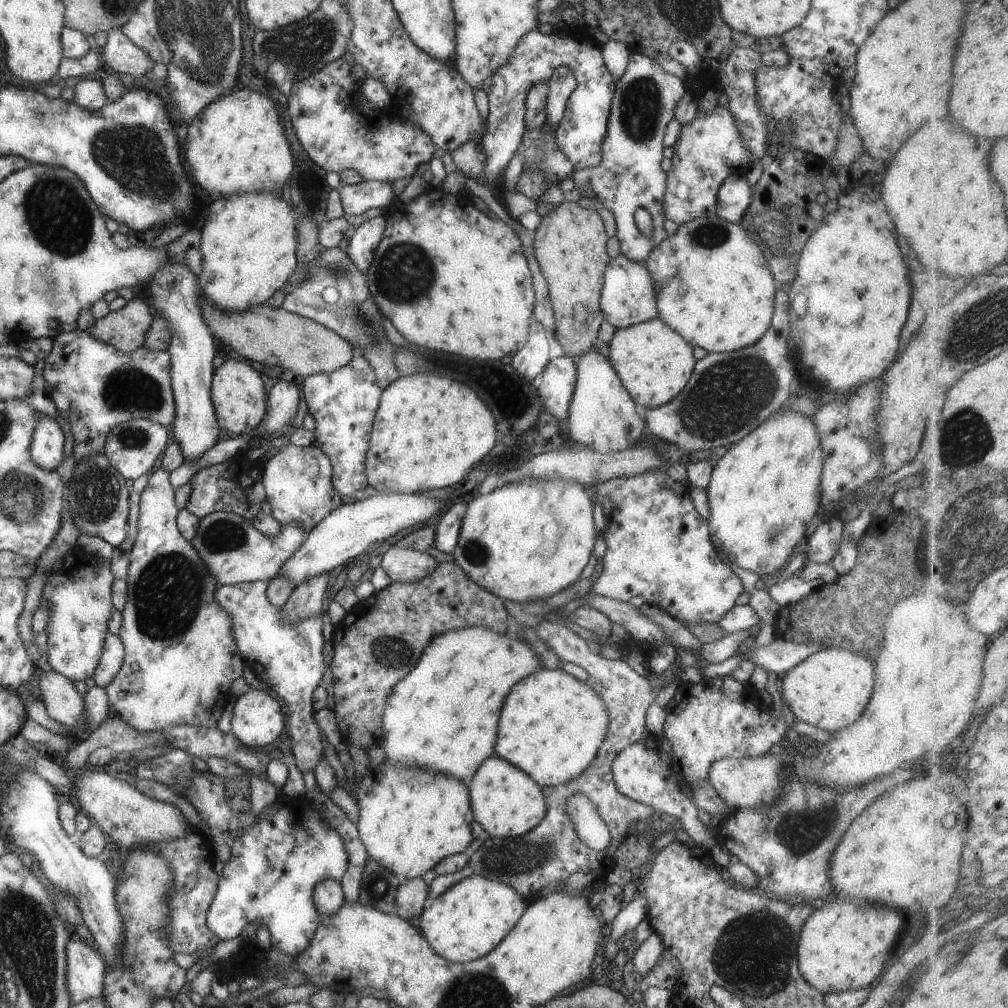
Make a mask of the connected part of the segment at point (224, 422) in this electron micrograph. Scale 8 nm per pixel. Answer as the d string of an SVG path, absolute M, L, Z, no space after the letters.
M225 360L215 366L210 383L210 400L219 428L230 436L247 434L263 418L266 410L266 394L259 374L241 360Z

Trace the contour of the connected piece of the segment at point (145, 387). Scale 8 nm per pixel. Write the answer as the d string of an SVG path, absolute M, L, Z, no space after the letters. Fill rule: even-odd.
M78 329L60 333L52 344L44 359L45 387L41 392L53 401L57 414L67 420L74 437L76 463L102 453L107 432L127 420L144 418L170 428L175 407L166 351L141 346L129 354L120 354Z

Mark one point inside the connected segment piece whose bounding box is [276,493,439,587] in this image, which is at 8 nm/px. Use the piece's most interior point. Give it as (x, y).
(345, 532)

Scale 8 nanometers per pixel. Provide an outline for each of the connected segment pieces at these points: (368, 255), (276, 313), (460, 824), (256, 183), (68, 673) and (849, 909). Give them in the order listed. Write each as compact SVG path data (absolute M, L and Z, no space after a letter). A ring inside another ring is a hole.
M383 215L372 217L356 228L353 236L349 238L347 256L351 258L355 267L363 273L371 264L372 256L381 241L384 228L385 217Z
M200 293L201 316L209 332L241 358L286 369L305 379L313 374L329 374L343 368L354 357L354 348L335 332L297 314L271 308L266 302L241 312L217 310Z
M384 761L373 769L367 768L355 796L359 816L354 822L366 854L398 881L421 877L443 858L464 852L472 840L470 827L473 821L467 783L455 780L453 776L419 773L419 768L395 768Z
M233 88L219 100L207 104L190 120L187 134L183 139L185 161L189 166L191 178L214 200L228 195L256 192L277 194L277 190L287 183L293 169L294 160L289 144L286 143L283 128L279 124L275 104L271 102L271 98L247 88Z
M75 545L63 556L62 565L47 572L47 578L39 607L49 610L49 620L44 629L47 632L47 664L50 670L71 682L85 682L93 676L105 632L108 632L106 625L112 606L110 587L114 579L110 560L88 555Z
M832 898L813 906L811 915L801 926L798 939L800 976L821 995L869 989L893 957L893 942L901 926L897 909L865 906L853 910L853 904L837 904ZM839 910L839 912L837 912Z

